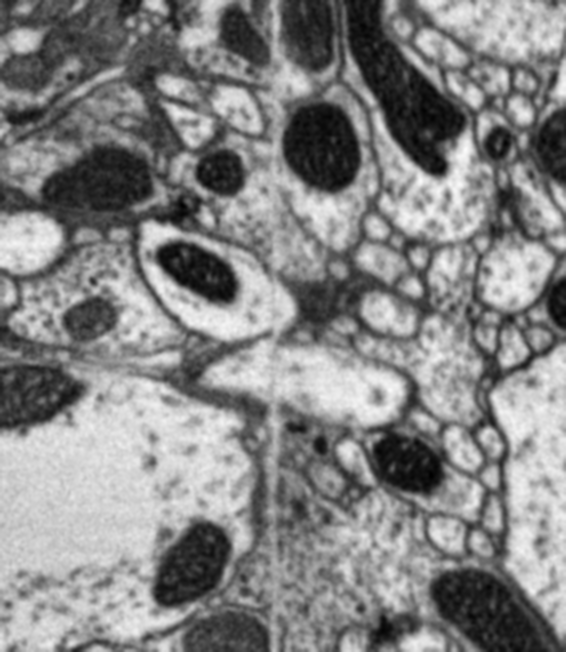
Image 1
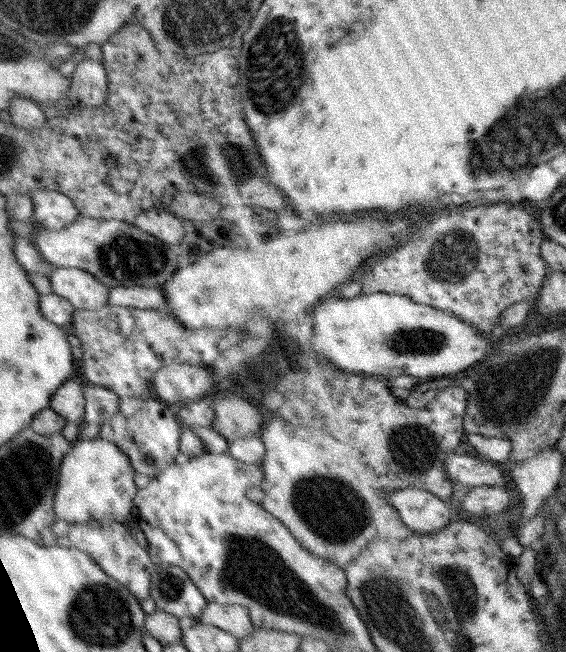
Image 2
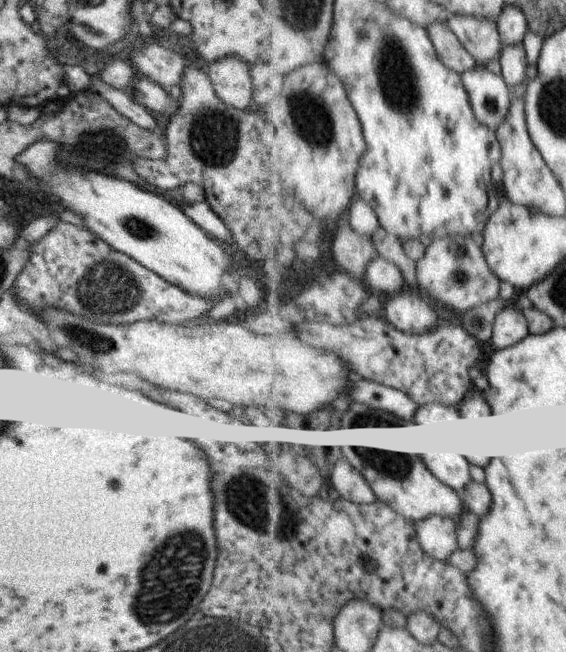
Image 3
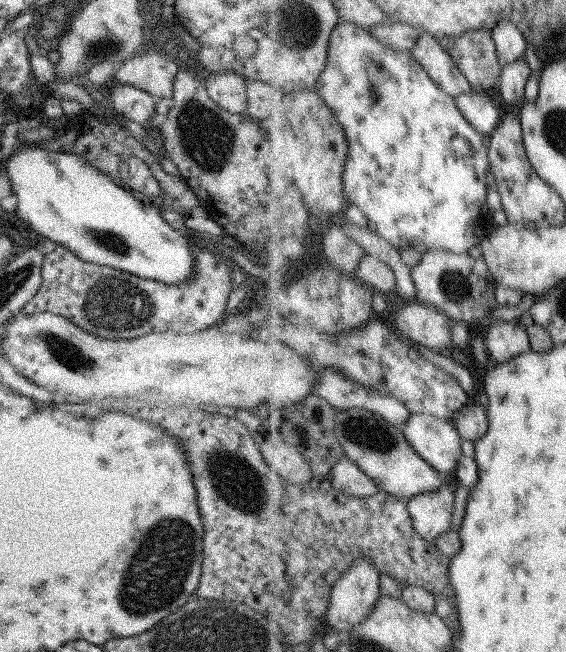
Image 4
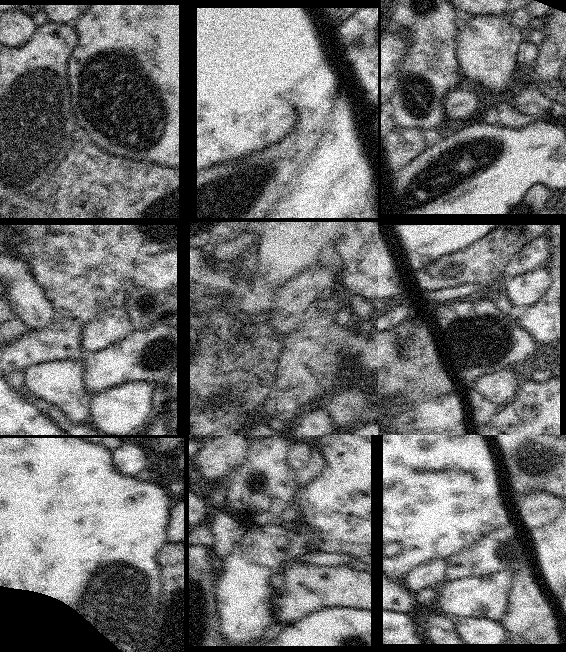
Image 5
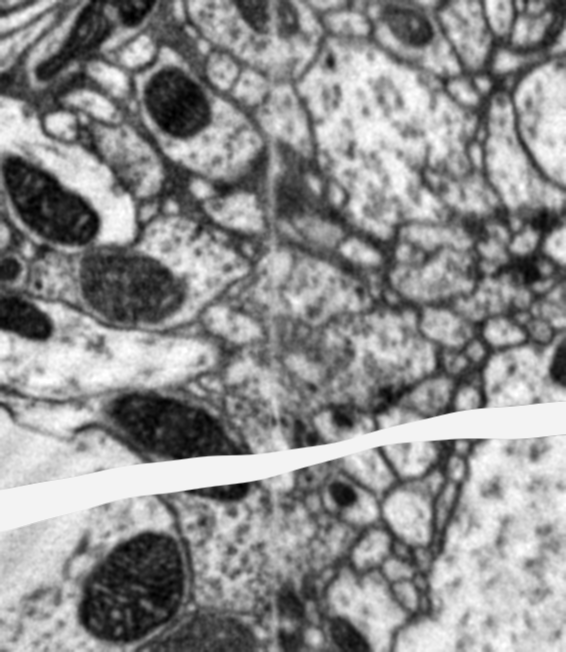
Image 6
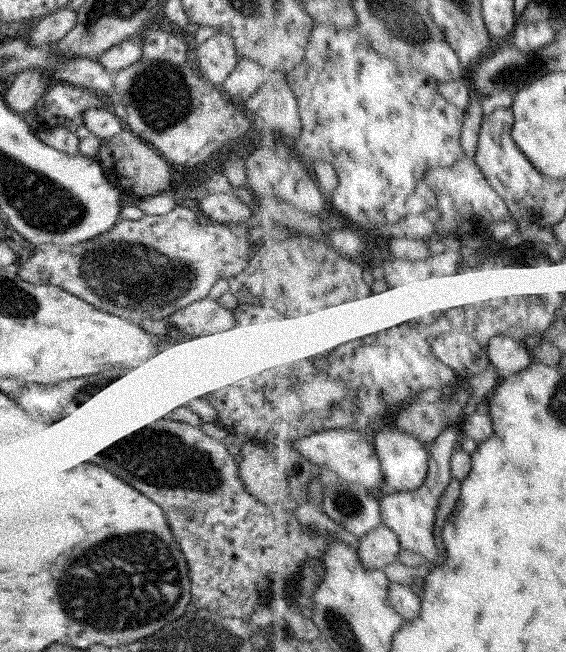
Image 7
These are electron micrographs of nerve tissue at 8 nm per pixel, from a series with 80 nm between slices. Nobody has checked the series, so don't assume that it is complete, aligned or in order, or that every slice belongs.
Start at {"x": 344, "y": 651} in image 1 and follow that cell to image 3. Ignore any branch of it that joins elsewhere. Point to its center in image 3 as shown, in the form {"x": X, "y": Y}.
{"x": 358, "y": 626}

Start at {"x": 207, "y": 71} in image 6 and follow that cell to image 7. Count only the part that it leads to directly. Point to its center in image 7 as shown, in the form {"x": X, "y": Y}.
{"x": 217, "y": 57}

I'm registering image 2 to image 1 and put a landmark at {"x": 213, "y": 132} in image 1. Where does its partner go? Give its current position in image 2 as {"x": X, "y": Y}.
{"x": 428, "y": 473}

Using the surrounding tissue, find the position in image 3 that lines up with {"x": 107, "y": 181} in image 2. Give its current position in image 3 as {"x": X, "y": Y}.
{"x": 382, "y": 546}

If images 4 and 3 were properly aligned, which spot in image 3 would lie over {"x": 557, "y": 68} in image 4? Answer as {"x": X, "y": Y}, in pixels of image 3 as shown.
{"x": 557, "y": 39}

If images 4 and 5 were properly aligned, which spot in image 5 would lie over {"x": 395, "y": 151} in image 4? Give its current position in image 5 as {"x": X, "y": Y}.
{"x": 413, "y": 487}

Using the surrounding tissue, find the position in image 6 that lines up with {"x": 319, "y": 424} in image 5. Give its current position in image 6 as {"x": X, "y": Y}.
{"x": 360, "y": 253}

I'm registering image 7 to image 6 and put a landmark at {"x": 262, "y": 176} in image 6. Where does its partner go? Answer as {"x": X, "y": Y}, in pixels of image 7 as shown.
{"x": 257, "y": 169}

